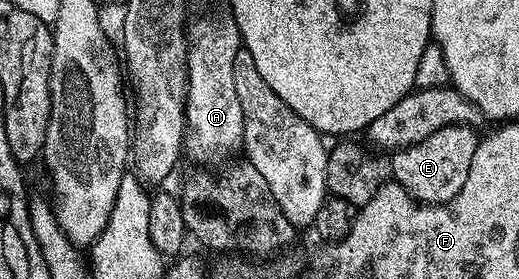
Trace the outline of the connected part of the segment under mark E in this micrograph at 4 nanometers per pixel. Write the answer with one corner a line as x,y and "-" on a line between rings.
447,125
410,147
395,150
391,154
392,159
390,158
391,180
403,187
421,205
446,205
462,191
466,175
470,175
470,159
474,159
478,144
476,132
477,130
469,125

